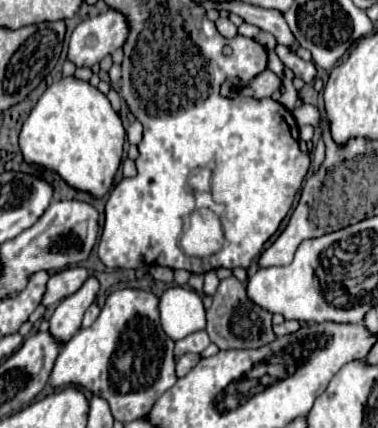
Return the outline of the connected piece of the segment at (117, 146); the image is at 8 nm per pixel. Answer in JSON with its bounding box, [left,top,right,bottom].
[19,77,125,197]

